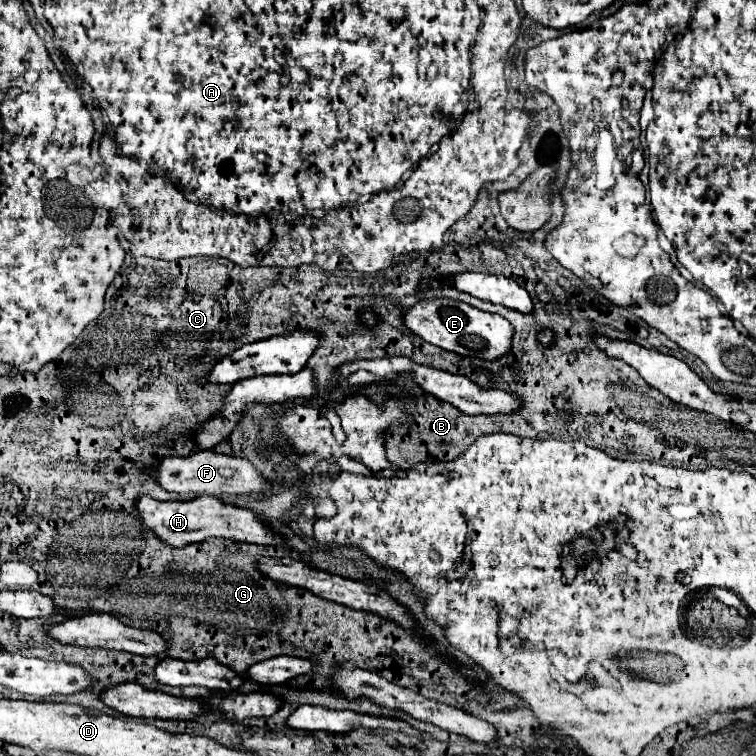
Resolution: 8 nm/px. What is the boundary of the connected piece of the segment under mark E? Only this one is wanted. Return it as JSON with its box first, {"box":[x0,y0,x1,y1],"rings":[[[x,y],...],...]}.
{"box":[403,298,513,360],"rings":[[[437,298],[437,300],[425,300],[417,302],[413,308],[409,308],[403,316],[405,326],[415,332],[419,338],[423,338],[429,344],[435,344],[443,350],[455,352],[463,358],[481,358],[481,360],[497,360],[511,352],[513,344],[513,326],[503,316],[481,312],[465,302],[449,300],[449,298]]]}

